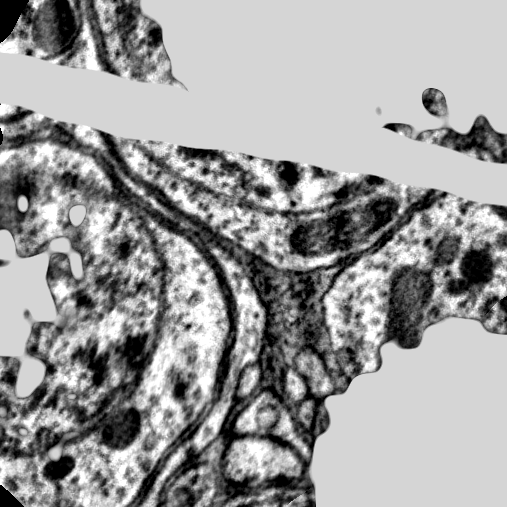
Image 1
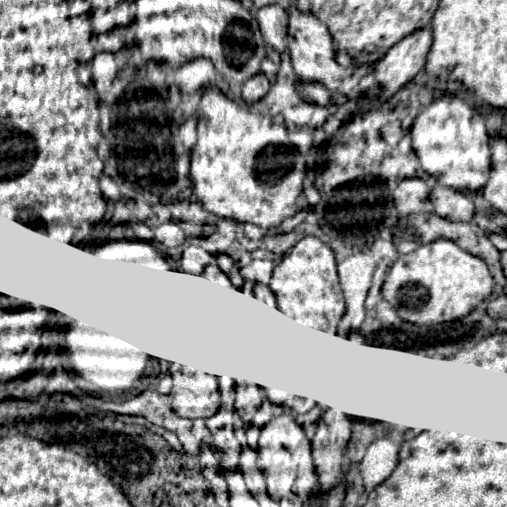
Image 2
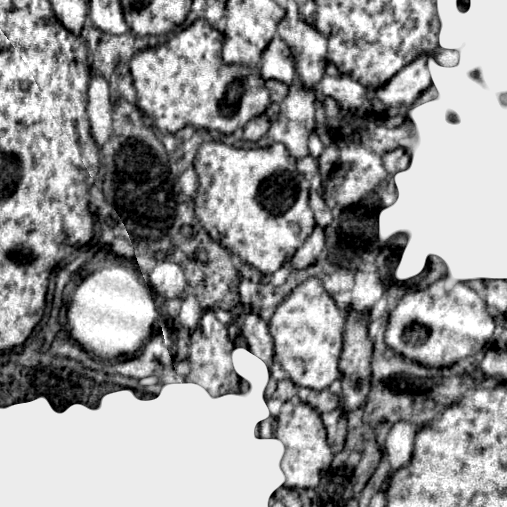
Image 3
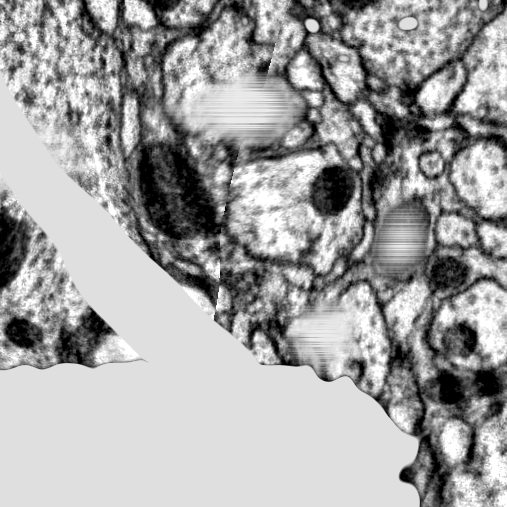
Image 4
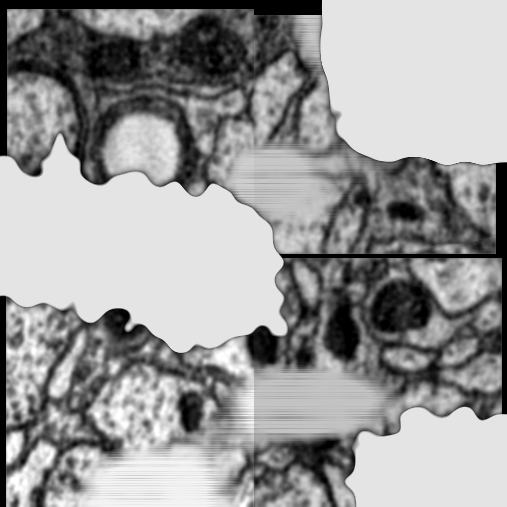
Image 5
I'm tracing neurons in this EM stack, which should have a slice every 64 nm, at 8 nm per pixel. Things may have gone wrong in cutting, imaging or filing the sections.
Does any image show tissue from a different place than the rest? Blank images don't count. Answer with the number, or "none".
1

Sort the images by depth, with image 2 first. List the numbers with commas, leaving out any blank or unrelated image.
2, 4, 3, 5

